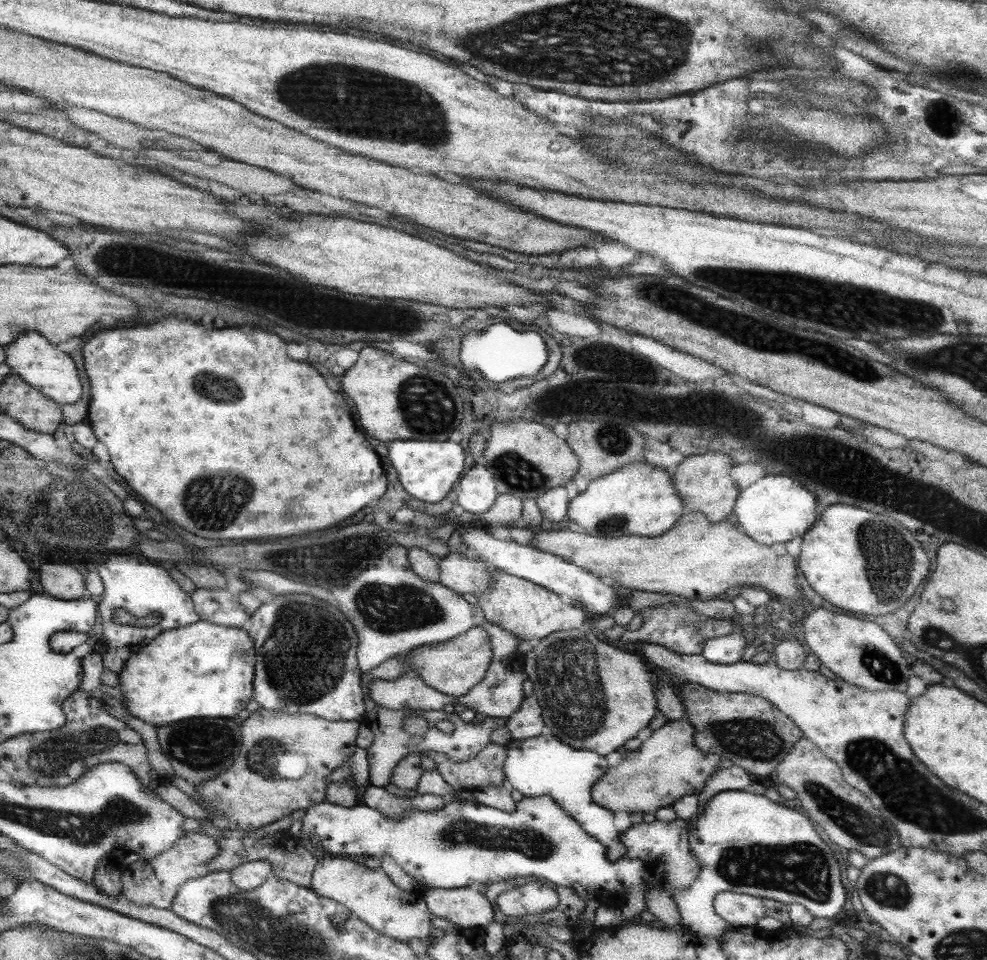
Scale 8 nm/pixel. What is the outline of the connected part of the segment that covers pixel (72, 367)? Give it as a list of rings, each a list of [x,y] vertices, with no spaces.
[[[24,332],[24,336],[20,336],[20,340],[10,346],[8,354],[7,363],[14,367],[14,372],[22,375],[28,383],[52,397],[61,406],[80,403],[84,398],[84,382],[76,360],[70,354],[56,348],[46,336],[38,332]]]

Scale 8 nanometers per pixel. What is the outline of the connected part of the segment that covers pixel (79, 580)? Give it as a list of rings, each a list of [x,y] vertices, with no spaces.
[[[46,564],[42,568],[42,580],[48,594],[62,600],[82,599],[89,590],[86,574],[70,565]]]

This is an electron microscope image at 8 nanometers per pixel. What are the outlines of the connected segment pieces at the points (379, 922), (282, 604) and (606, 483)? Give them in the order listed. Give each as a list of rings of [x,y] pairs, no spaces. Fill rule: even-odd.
[[[324,856],[309,888],[319,896],[338,901],[383,936],[407,943],[410,939],[419,940],[430,935],[434,916],[425,904],[424,889],[418,887],[416,892],[405,892],[391,882],[382,868],[366,868],[360,866],[360,862],[350,862],[350,859]]]
[[[287,594],[262,603],[251,615],[248,634],[255,640],[254,698],[266,710],[282,710],[288,714],[314,714],[319,720],[364,721],[368,694],[362,693],[358,662],[359,637],[355,625],[337,604],[307,594]]]
[[[648,462],[624,466],[611,474],[588,484],[588,488],[572,498],[568,504],[566,519],[573,520],[590,536],[606,538],[606,526],[611,538],[627,535],[652,538],[671,531],[686,514],[684,503],[676,493],[672,475]]]

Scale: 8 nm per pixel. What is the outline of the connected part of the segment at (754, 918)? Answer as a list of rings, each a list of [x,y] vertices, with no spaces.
[[[722,892],[715,897],[715,914],[731,927],[751,927],[766,917],[763,898]]]

